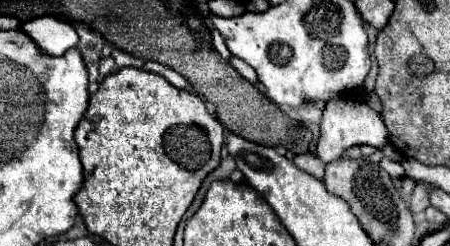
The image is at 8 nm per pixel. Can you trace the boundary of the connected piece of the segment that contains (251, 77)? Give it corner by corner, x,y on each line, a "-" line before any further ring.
232,57
230,59
230,63
232,63
232,67
244,77
244,79
248,79
250,83
254,83
254,85
258,85
258,77
256,77
256,71
250,67
250,65
246,65
242,59
236,59
236,57

